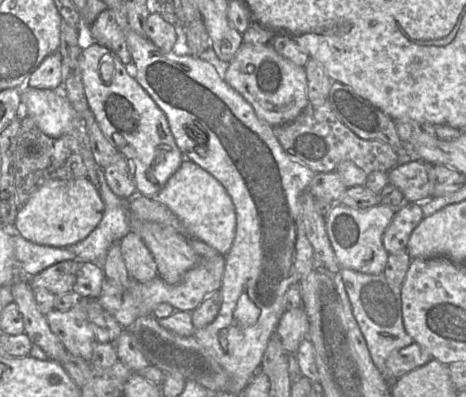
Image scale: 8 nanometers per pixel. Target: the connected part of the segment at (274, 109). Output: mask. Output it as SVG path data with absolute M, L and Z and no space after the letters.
M243 43L230 62L224 80L253 107L259 119L272 127L293 121L309 104L305 67L280 56L269 44Z

